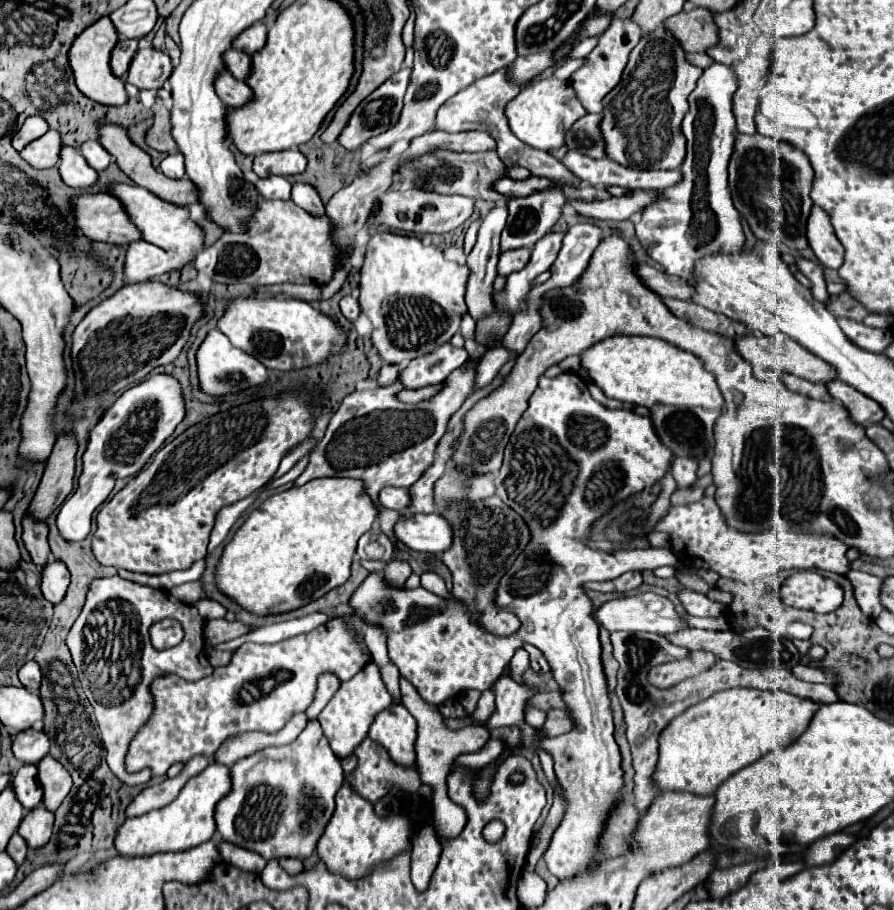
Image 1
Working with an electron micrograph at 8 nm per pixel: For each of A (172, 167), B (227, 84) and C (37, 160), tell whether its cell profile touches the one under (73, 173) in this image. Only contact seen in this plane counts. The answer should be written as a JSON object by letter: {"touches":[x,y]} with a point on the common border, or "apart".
{"A":"apart","B":"apart","C":{"touches":[59,155]}}

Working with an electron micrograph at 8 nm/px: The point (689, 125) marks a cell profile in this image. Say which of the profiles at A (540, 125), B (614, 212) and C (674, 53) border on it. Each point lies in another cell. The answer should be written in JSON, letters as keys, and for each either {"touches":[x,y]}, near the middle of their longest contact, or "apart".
{"A":"apart","B":{"touches":[650,204]},"C":{"touches":[684,116]}}

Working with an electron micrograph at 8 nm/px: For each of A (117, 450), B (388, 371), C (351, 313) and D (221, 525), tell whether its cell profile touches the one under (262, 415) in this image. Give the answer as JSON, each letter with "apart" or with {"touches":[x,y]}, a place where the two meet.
{"A":{"touches":[155,452]},"B":"apart","C":"apart","D":{"touches":[220,510]}}

